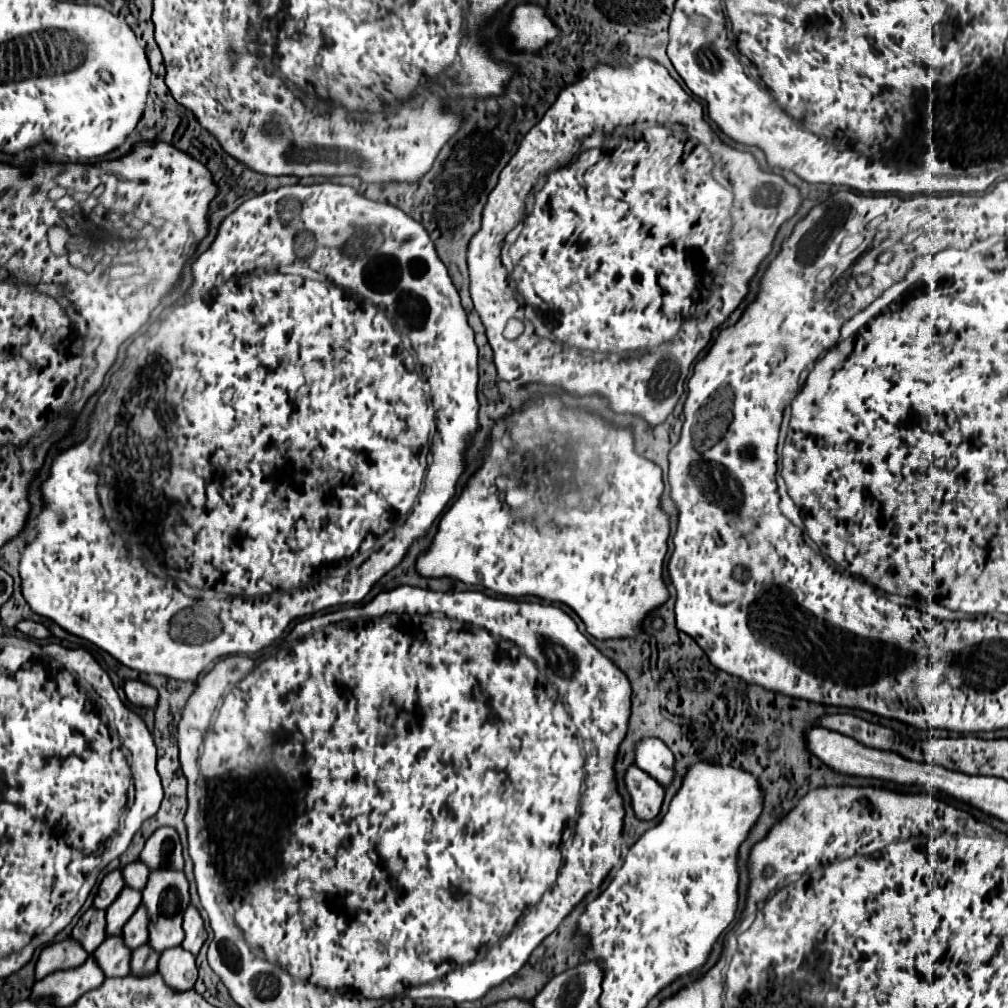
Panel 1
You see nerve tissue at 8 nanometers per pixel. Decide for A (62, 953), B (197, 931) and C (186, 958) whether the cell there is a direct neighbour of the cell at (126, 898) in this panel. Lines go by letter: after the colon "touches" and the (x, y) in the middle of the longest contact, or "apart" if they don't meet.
A: apart
B: apart
C: apart

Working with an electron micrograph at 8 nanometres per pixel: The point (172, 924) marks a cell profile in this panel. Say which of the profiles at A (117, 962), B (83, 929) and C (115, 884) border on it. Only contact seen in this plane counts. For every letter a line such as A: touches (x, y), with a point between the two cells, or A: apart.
A: apart
B: apart
C: apart

